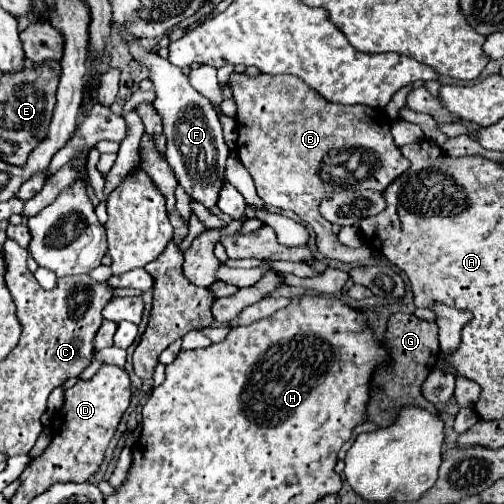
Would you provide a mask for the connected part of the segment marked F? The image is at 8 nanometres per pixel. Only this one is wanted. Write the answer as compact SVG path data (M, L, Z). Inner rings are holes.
M123 32L123 40L129 46L131 56L137 62L147 64L147 68L151 72L149 78L157 92L157 100L153 102L153 106L159 110L159 114L163 118L163 132L167 136L165 156L167 156L169 166L173 168L183 190L195 202L203 204L205 208L213 208L217 204L219 192L225 184L225 162L229 156L229 148L223 140L217 112L213 110L211 102L189 84L189 78L177 66L173 66L169 60L163 60L161 56L149 52L149 50L141 48L137 38L127 32Z

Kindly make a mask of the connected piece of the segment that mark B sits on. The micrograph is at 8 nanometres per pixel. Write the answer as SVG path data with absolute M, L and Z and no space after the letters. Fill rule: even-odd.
M233 72L229 82L237 102L237 154L249 170L265 206L291 210L307 222L315 230L317 248L325 258L349 264L361 264L373 258L371 250L351 250L341 246L332 232L331 223L323 220L317 208L327 192L383 192L409 168L409 160L391 138L387 114L365 106L329 104L297 76L261 74L249 78Z

